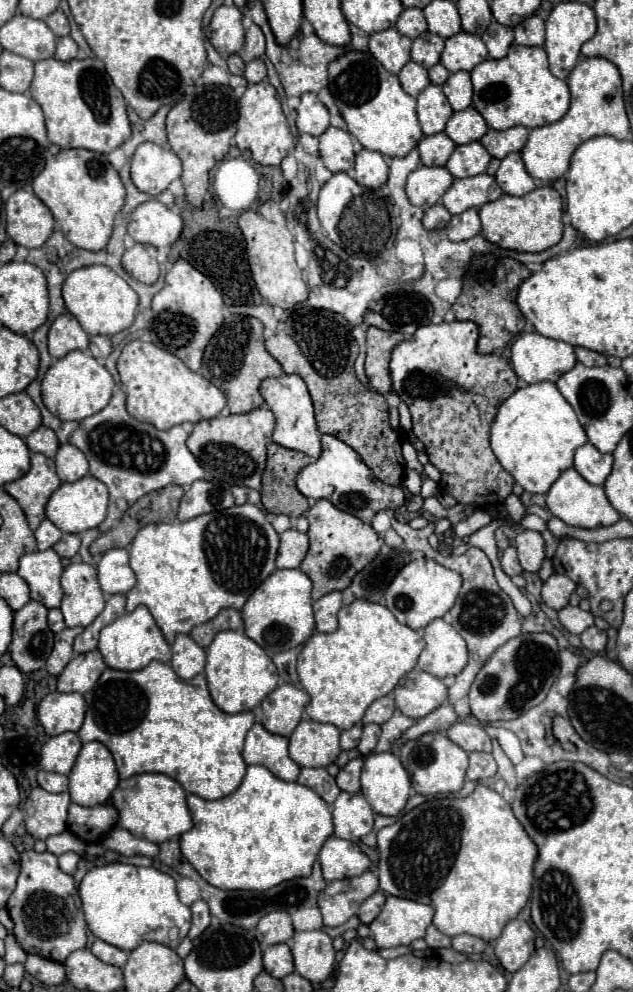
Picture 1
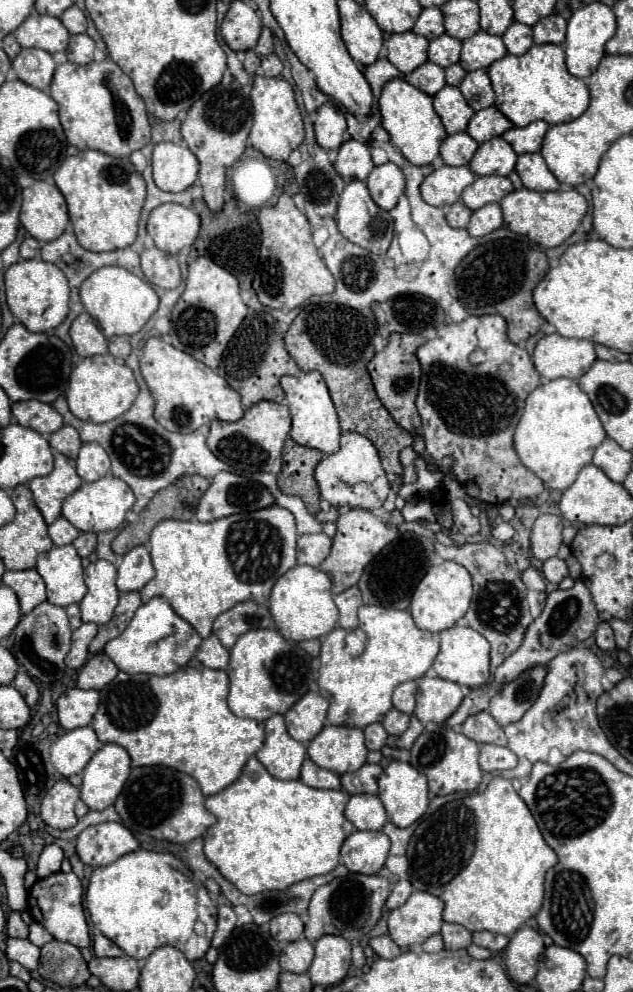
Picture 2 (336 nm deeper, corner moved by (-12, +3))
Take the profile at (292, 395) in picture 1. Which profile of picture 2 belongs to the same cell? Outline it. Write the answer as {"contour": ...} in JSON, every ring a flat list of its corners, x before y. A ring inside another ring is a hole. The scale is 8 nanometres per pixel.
{"contour":[[309,371,309,373,301,373,299,377,283,377,281,387,285,391,289,411,291,411,291,419,293,419,293,427,291,427,291,433,289,433,291,439,299,445,319,449,327,455,335,453,339,449,341,429,339,429,337,413,335,413,333,401,329,397,329,391,327,391,327,385,325,385,321,373]]}

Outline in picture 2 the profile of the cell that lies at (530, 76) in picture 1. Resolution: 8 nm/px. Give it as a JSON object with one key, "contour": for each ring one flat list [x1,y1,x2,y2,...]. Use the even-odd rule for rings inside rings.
{"contour":[[533,45,525,55,505,55,489,67,489,77,497,95,495,107,517,127,525,127,537,119,547,121,549,125,573,121,589,105,589,89,583,79,567,71,561,45]]}

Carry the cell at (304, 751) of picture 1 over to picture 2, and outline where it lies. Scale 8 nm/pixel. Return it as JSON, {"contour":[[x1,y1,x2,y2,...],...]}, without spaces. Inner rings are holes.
{"contour":[[327,725,309,741,307,755,313,763,337,775,357,771,367,759,367,747,361,729]]}

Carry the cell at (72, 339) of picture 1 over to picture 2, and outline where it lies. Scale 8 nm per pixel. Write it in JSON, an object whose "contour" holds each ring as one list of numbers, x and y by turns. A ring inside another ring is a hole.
{"contour":[[83,311,69,329,69,335,73,339,73,347,81,357,93,357,103,355,107,351,107,339,91,319,87,311]]}

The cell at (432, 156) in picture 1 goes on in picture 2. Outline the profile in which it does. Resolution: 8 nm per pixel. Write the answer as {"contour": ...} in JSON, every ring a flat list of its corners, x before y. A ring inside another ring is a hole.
{"contour":[[467,133,447,135,447,139,441,143,441,159,445,161,445,165,467,165,477,147,479,143]]}

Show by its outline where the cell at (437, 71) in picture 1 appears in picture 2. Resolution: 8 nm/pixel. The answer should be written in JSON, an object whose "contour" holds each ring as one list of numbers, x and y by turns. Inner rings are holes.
{"contour":[[459,63,447,67,445,73,447,73,447,83,449,85,459,85,463,81,463,77,465,77,465,71,463,71,463,67]]}

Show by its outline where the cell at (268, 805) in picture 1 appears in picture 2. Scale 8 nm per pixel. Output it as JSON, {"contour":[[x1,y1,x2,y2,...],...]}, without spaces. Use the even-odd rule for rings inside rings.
{"contour":[[251,757,241,773,241,777,223,789,217,795,205,799,205,807,217,817,217,823,205,833,205,857,221,871,227,881,233,881,241,893,261,893,261,891,281,891,289,885,325,875,333,871,339,863,339,847,345,837,353,831,353,825,345,819,343,809,349,801,349,793,345,791,327,791,313,789,303,781,281,781,269,775,269,771]]}

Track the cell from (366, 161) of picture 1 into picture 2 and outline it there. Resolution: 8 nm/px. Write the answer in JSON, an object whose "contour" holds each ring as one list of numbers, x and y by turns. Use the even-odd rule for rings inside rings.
{"contour":[[393,163,377,165,367,177,367,187,369,187,373,201,381,209,389,211,389,209,395,207,399,195,405,191,403,171]]}

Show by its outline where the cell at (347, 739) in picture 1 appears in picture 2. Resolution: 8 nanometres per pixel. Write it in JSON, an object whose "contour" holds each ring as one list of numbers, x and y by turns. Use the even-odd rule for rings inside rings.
{"contour":[[381,723,367,725,363,729,363,733,365,733,365,745,367,745,367,749,381,749,387,743,387,731,383,729]]}

